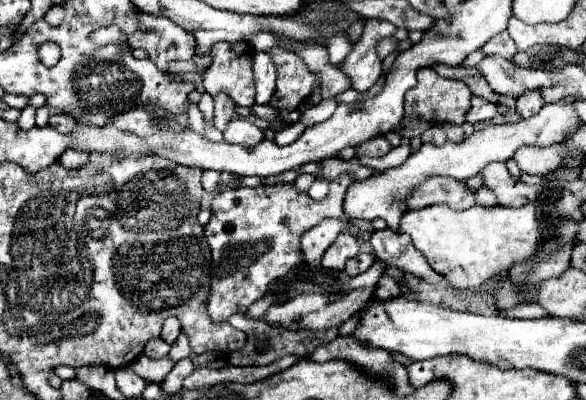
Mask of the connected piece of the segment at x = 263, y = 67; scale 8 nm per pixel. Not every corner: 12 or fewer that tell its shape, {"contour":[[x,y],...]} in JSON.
{"contour":[[269,52],[251,58],[257,80],[257,104],[275,90],[275,64]]}

